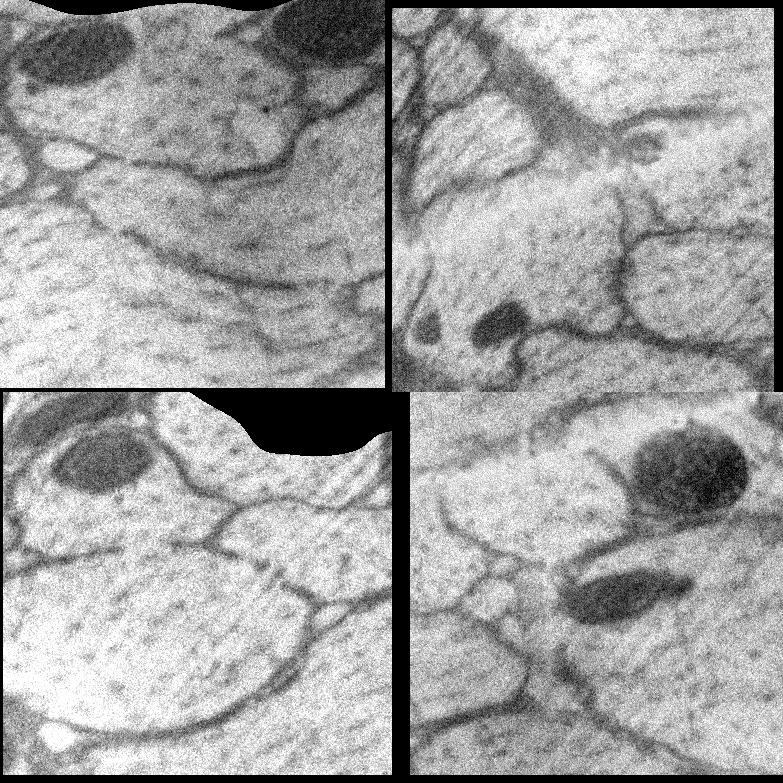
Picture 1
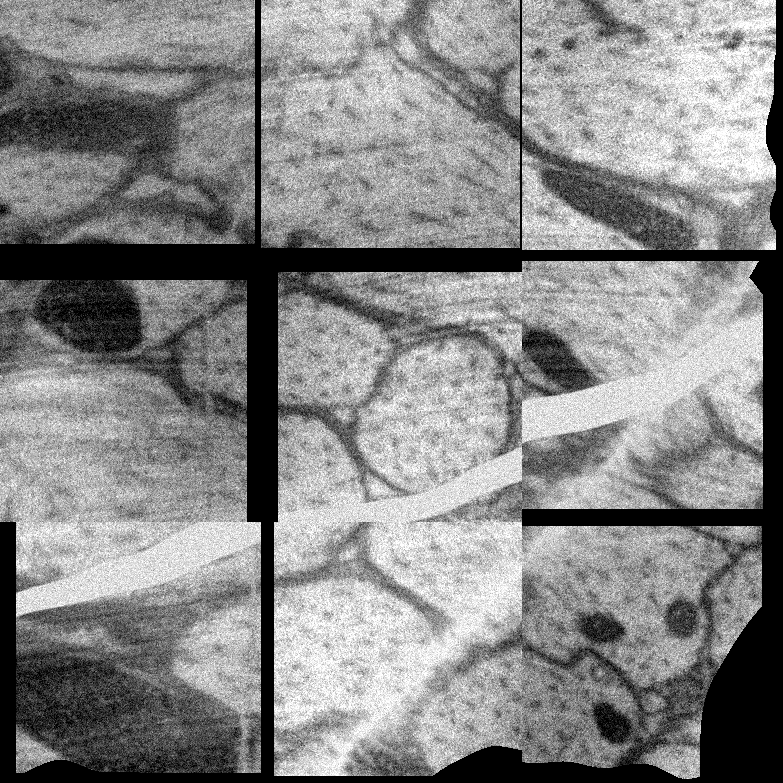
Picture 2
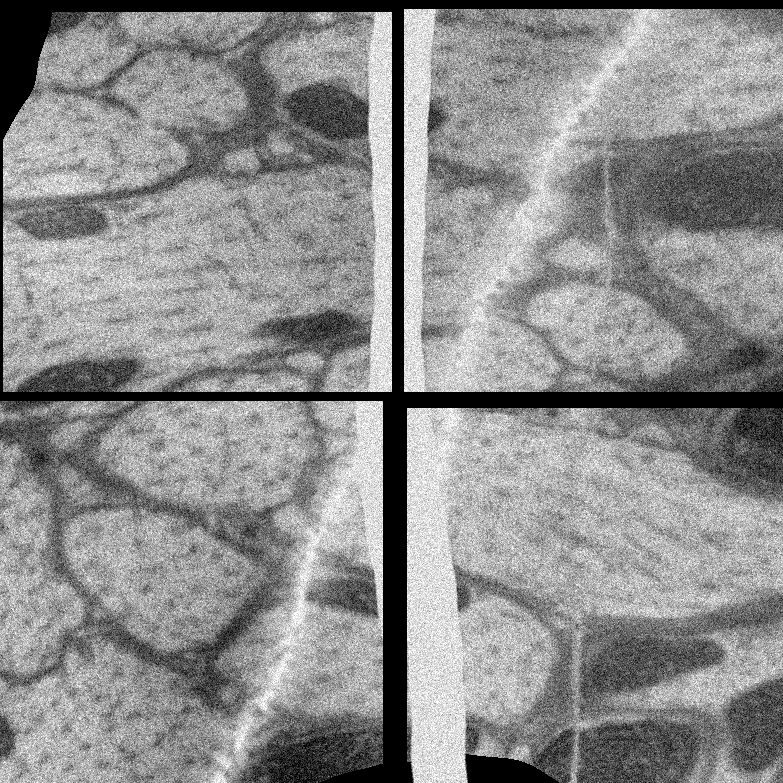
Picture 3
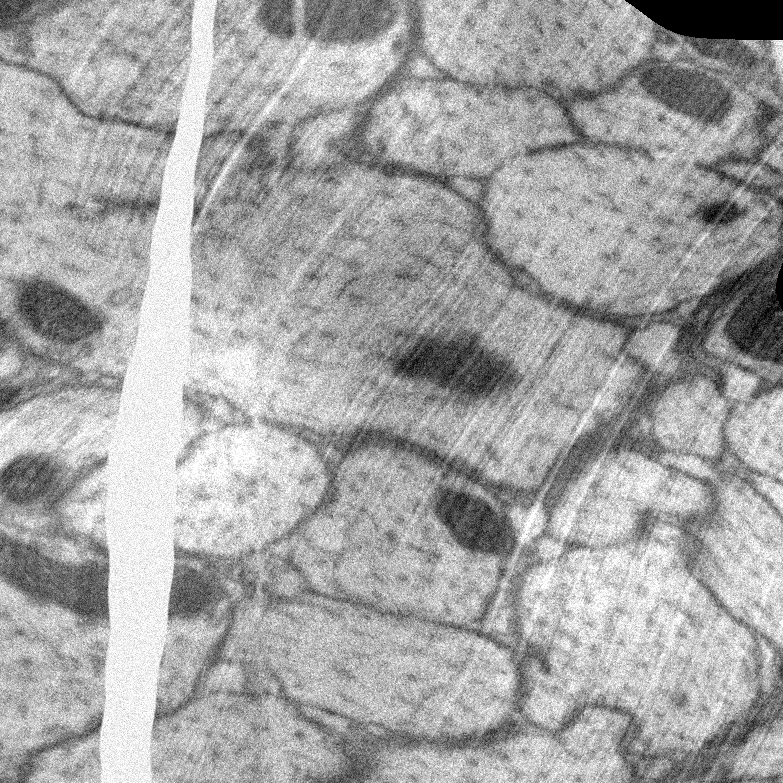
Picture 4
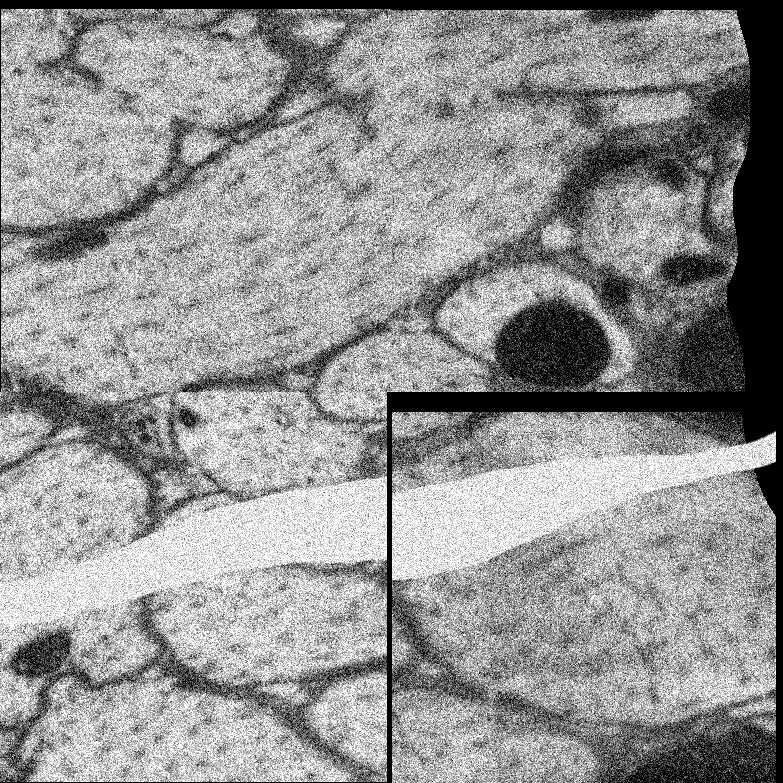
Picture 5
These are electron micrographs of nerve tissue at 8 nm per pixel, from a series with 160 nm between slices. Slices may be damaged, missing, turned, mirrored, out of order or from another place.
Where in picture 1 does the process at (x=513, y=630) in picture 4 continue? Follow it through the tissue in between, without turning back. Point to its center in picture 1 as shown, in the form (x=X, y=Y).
(x=638, y=212)

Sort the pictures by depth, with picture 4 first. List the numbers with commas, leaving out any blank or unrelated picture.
4, 1, 5, 2, 3

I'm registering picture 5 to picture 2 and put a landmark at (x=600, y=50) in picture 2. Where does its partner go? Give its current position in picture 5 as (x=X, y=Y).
(x=45, y=95)

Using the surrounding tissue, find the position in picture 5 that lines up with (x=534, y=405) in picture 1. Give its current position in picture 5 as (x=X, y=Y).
(x=426, y=282)

